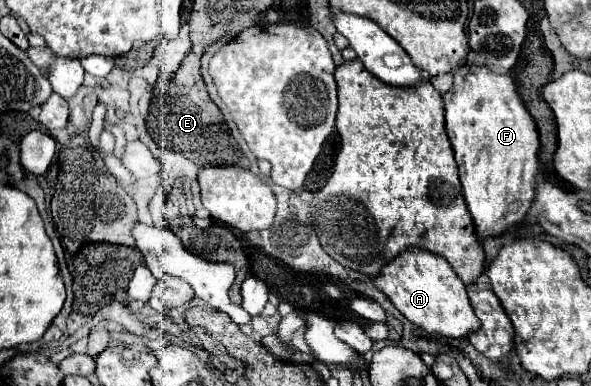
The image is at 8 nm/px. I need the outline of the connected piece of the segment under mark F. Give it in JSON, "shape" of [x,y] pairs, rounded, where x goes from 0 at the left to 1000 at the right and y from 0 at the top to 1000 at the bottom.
{"shape":[[[787,163],[766,189],[766,225],[750,246],[750,272],[756,350],[770,391],[783,505],[804,573],[807,609],[814,619],[831,609],[841,614],[854,593],[878,583],[902,521],[905,453],[912,443],[912,345],[905,308],[895,298],[885,262],[878,256],[871,215],[861,194],[834,189],[827,174],[810,174],[800,163]]]}

